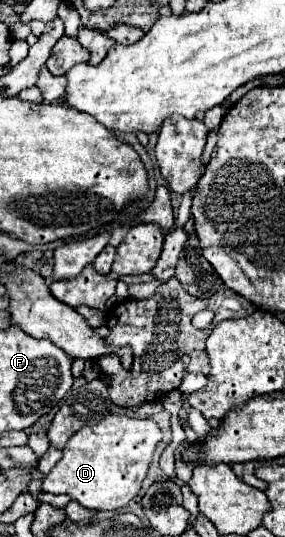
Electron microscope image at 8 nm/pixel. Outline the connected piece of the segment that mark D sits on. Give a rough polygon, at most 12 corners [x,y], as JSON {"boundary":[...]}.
{"boundary":[[109,414],[43,478],[91,510],[139,494],[161,430]]}

